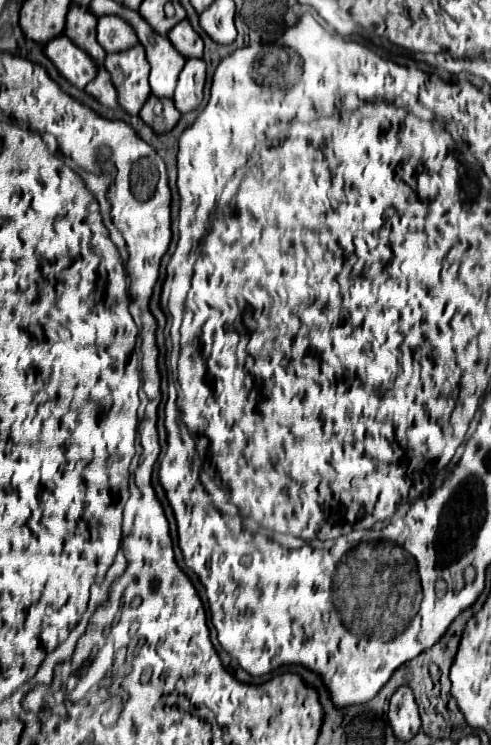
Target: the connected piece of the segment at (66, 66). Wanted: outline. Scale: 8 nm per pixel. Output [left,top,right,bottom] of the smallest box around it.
[44,35,96,89]

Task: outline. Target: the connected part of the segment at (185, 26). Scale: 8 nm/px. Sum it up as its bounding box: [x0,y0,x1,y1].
[168,19,202,59]

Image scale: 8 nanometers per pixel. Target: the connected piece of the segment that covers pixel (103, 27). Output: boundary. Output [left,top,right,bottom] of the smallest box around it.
[98,15,138,53]

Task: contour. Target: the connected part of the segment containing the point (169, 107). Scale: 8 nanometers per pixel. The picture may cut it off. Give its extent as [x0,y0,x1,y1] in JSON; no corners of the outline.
[140,95,180,133]

